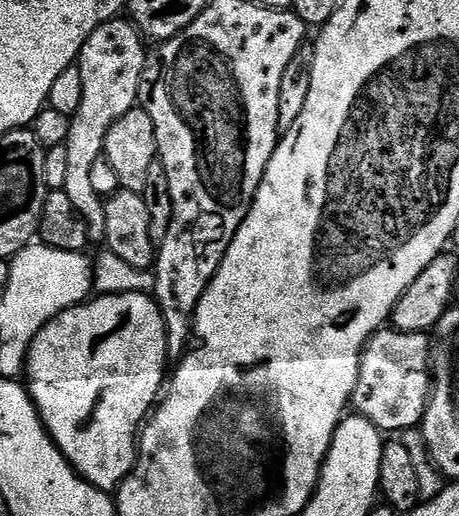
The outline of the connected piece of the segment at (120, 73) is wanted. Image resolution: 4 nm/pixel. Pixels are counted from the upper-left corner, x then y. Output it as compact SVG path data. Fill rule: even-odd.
M116 18L97 26L79 52L81 106L77 106L77 114L70 117L69 138L65 145L69 167L61 191L69 194L77 214L81 214L87 227L87 239L92 245L102 245L105 241L105 200L93 190L93 162L103 155L105 138L113 122L137 107L148 55L148 45L139 35L139 29L127 18Z

